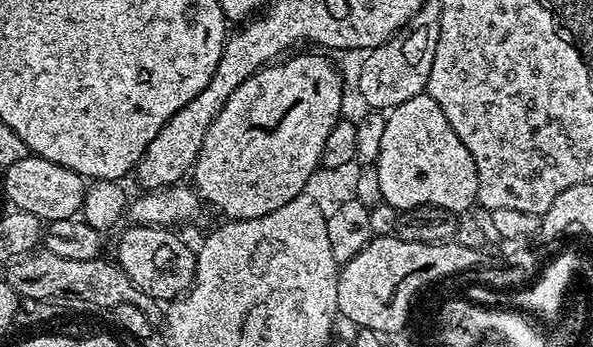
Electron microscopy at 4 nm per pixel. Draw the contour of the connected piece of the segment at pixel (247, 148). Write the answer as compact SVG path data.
M314 53L318 54L298 54L295 58L288 59L283 66L278 66L279 64L263 66L251 78L244 80L244 84L240 84L236 88L236 92L232 92L232 96L228 96L228 104L224 104L224 108L220 108L220 116L216 116L216 120L212 120L212 128L208 128L208 136L204 136L204 144L200 144L198 158L194 161L192 186L197 190L198 197L202 199L203 203L209 209L211 206L212 209L219 210L223 214L221 216L223 219L262 218L268 212L276 212L276 208L284 208L284 204L288 204L297 194L305 191L309 177L320 166L324 152L324 140L328 140L328 132L332 132L332 128L344 114L342 105L343 78L338 74L335 65L325 53Z

